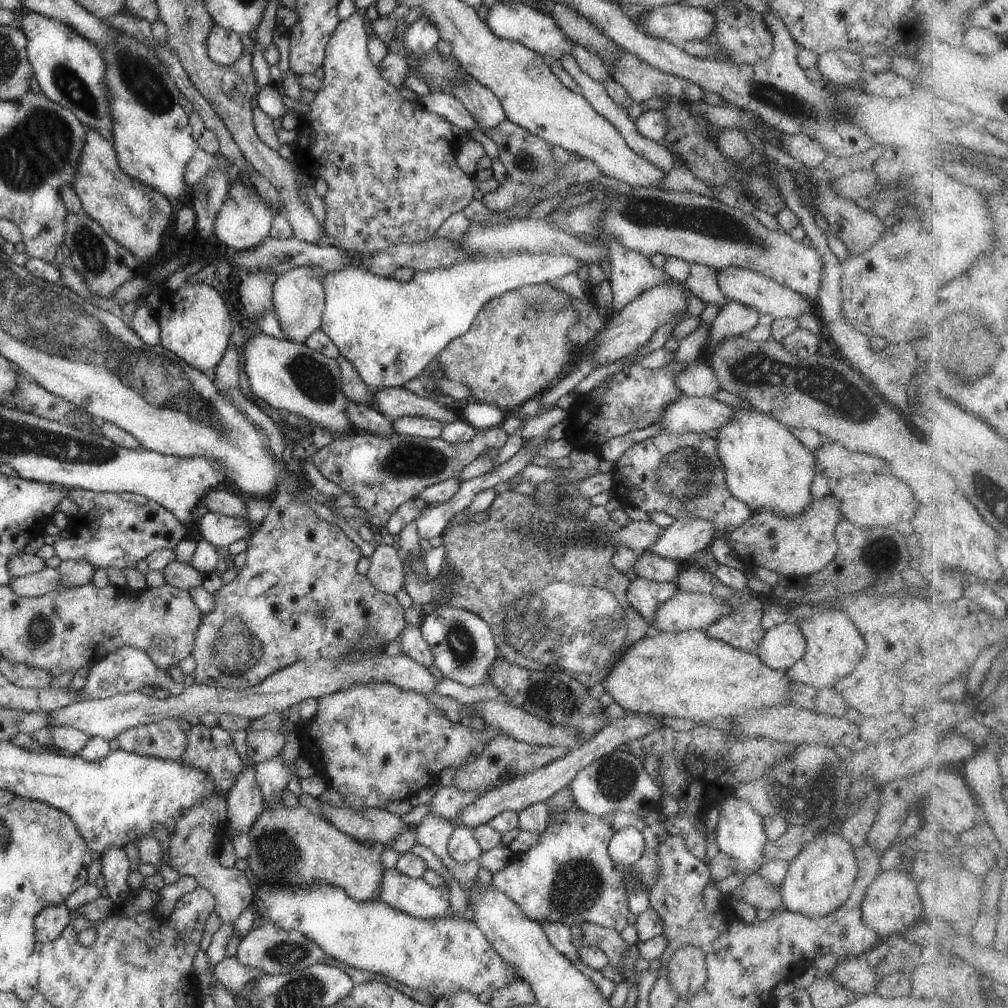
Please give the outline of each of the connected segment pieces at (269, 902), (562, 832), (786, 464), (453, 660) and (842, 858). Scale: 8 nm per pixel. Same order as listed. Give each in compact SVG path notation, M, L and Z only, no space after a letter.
M253 879L252 882L256 887L253 903L256 914L266 922L272 922L285 931L301 932L312 942L316 942L328 956L346 962L352 968L380 974L413 990L428 990L436 1001L456 990L468 990L470 994L478 996L488 988L500 990L512 980L521 979L520 974L516 974L516 966L504 964L502 956L498 956L498 950L492 948L488 936L474 921L459 918L452 912L442 918L428 920L410 916L379 899L368 898L366 902L356 902L342 888L322 882L312 882L310 886L294 886L294 891L284 884L274 886L268 882L256 883Z
M576 808L576 810L570 810L570 812L566 812L566 814L560 814L560 816L556 816L558 818L558 822L556 824L550 824L549 818L548 827L540 836L538 837L536 845L534 845L530 850L525 853L516 853L514 858L510 861L510 864L503 868L502 870L492 871L492 882L491 884L496 888L496 890L500 890L503 894L506 894L509 898L512 898L512 902L516 904L516 908L520 908L528 918L532 918L534 921L540 922L564 922L564 924L568 924L570 928L572 926L576 926L576 924L582 924L582 922L592 922L592 924L598 924L598 926L608 927L616 930L620 934L622 931L628 926L628 915L630 910L628 908L628 892L626 892L626 866L618 864L614 862L610 855L608 854L608 847L610 844L610 839L618 830L622 830L622 828L635 828L638 829L645 838L645 849L644 854L638 859L636 862L636 866L641 866L644 869L645 874L645 889L650 892L650 888L656 884L656 878L658 878L658 870L660 870L660 864L658 864L658 846L668 838L668 830L664 828L664 819L661 817L661 812L657 809L652 812L654 814L654 820L652 822L646 822L644 820L644 816L642 816L642 820L638 818L638 814L634 814L634 812L624 812L624 810L612 810L612 812L608 812L606 816L596 816L594 814L590 814L589 812L584 812L580 808Z
M734 408L734 418L718 428L718 456L726 467L726 480L733 497L753 511L762 508L778 516L800 516L815 499L810 492L816 474L816 458L785 424L756 410Z
M453 606L430 608L421 622L420 630L434 656L434 665L449 679L467 687L488 680L490 664L499 654L491 628L473 612Z
M827 831L816 836L789 864L781 882L783 906L791 913L804 916L826 916L840 908L850 896L858 874L854 846L840 831Z

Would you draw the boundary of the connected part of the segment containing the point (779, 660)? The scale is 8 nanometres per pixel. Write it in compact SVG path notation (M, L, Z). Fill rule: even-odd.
M797 623L779 624L765 631L756 655L772 670L786 671L806 652L806 639Z

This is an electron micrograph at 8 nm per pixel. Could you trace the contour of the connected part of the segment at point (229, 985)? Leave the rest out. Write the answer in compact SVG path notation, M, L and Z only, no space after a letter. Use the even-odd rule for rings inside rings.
M236 956L224 957L214 966L214 975L218 982L221 982L228 992L234 992L234 994L245 991L246 984L250 980L258 980L262 974L264 972L258 968L242 966Z

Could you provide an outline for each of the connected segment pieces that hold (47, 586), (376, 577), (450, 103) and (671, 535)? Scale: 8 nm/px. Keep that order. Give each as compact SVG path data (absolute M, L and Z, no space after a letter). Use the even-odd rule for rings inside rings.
M44 567L40 572L12 578L8 586L22 597L37 597L58 591L60 580L57 568Z
M380 544L375 547L367 572L368 580L374 588L394 595L404 586L401 557L402 551L396 545Z
M429 93L418 99L427 111L443 116L455 126L462 128L462 130L484 130L484 128L476 122L476 118L472 118L472 115L462 102L451 93Z
M698 518L675 520L663 530L660 538L646 551L652 550L654 554L681 565L688 564L692 554L708 550L717 538L714 524L710 520Z

